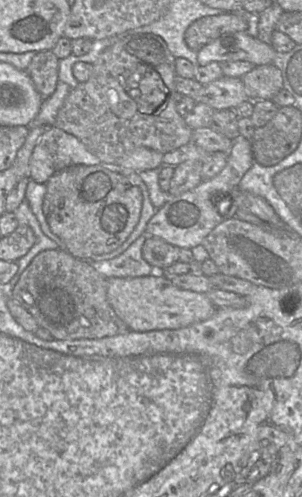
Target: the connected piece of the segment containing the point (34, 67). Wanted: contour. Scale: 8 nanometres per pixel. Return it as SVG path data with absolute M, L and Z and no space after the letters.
M51 50L38 51L32 58L27 72L43 99L51 96L58 82L59 59Z

